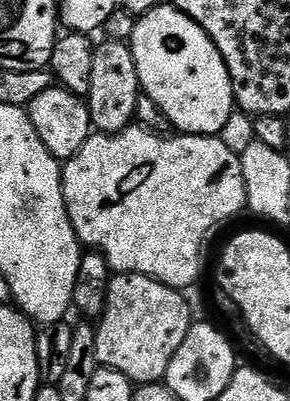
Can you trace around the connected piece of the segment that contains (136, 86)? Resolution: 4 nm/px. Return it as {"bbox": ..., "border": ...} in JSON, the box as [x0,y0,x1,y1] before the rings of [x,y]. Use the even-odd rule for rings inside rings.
{"bbox":[86,38,142,134],"border":[[[104,38],[101,41],[96,44],[94,50],[94,67],[86,103],[90,110],[93,129],[100,134],[111,134],[121,132],[136,120],[136,107],[142,89],[131,47],[122,40]]]}

